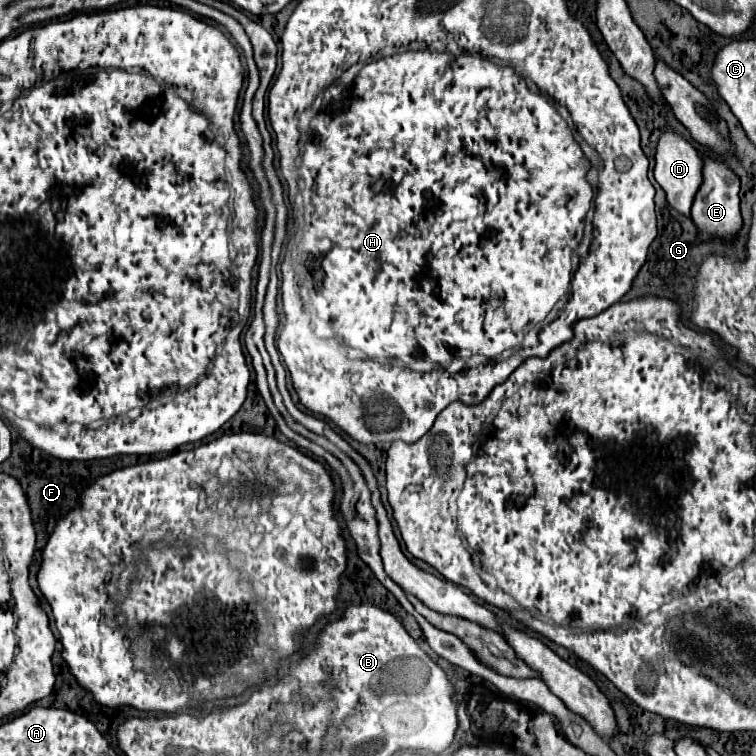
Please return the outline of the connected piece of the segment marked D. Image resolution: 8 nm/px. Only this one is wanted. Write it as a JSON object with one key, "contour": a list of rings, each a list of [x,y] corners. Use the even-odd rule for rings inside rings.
{"contour":[[[669,125],[661,131],[659,141],[657,141],[653,175],[655,175],[657,183],[663,187],[663,191],[667,193],[669,205],[675,207],[677,211],[681,211],[683,215],[689,215],[693,197],[701,185],[701,157],[697,153],[697,149]]]}

